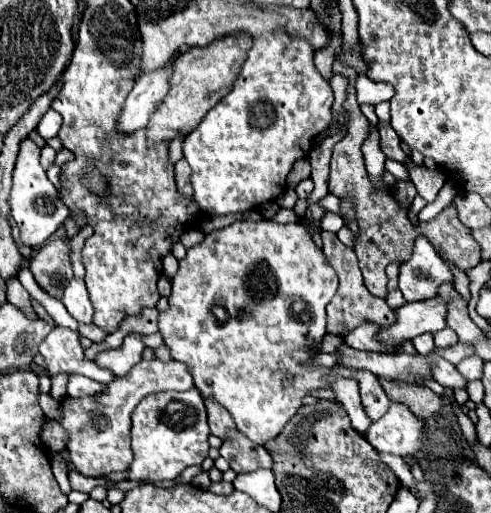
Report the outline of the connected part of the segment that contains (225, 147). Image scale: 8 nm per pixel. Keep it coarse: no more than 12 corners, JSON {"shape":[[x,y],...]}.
{"shape":[[253,37],[185,137],[209,215],[257,209],[333,121],[313,47]]}

